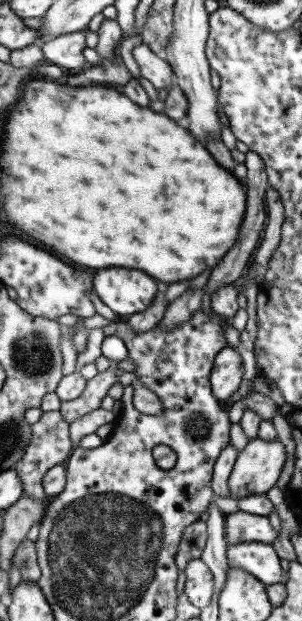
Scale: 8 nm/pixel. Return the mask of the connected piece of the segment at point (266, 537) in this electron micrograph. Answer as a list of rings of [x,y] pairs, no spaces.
[[[238,510],[224,519],[224,537],[228,546],[240,542],[262,542],[271,545],[278,534],[266,516]]]

